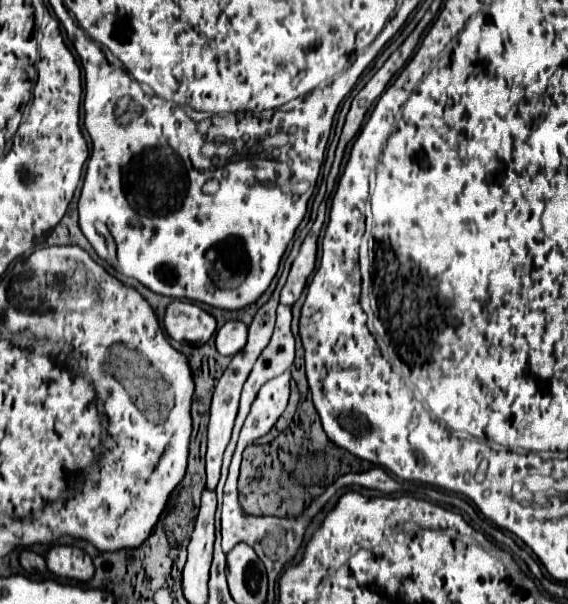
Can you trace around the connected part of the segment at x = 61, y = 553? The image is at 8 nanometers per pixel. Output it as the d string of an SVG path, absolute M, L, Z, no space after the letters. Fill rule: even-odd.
M63 544L51 546L45 552L45 562L53 574L69 580L85 582L93 578L95 572L89 554L77 546L63 546Z

